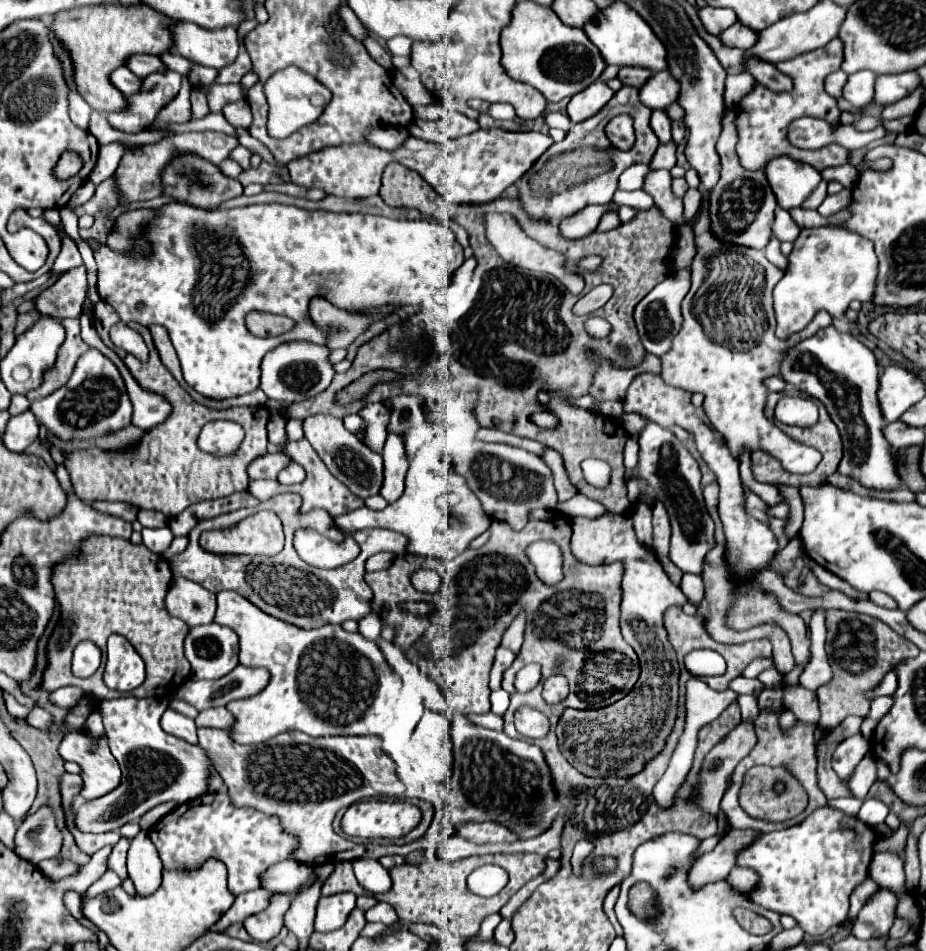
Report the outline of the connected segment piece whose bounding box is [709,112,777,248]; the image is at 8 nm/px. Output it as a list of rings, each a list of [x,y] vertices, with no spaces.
[[[727,112],[723,118],[723,134],[717,142],[717,152],[721,156],[721,178],[717,186],[711,190],[711,200],[709,200],[713,230],[725,242],[763,248],[771,238],[771,222],[773,222],[773,212],[777,208],[777,200],[775,194],[771,192],[767,176],[761,170],[751,172],[741,166],[739,156],[735,152],[735,144],[737,144],[735,112]]]

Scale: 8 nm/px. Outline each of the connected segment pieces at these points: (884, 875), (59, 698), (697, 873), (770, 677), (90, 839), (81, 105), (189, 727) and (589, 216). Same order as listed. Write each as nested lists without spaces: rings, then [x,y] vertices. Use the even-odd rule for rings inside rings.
[[[881,852],[875,854],[869,866],[869,878],[883,888],[893,890],[895,894],[905,892],[905,874],[903,874],[903,858],[897,852]]]
[[[65,686],[65,688],[59,688],[49,694],[49,704],[65,708],[65,710],[75,708],[79,704],[79,700],[81,700],[81,690],[77,686]]]
[[[733,828],[711,852],[703,854],[703,858],[699,858],[691,866],[689,876],[687,876],[689,884],[697,890],[709,882],[719,882],[719,880],[727,878],[727,874],[735,866],[737,850],[747,846],[747,842],[753,842],[755,836],[759,836],[759,832]]]
[[[772,667],[763,671],[758,679],[765,685],[768,689],[781,689],[783,675]]]
[[[69,826],[69,832],[73,834],[79,850],[89,854],[89,856],[93,856],[97,850],[101,850],[105,846],[115,846],[121,838],[117,832],[111,832],[111,834],[79,834],[79,830],[75,830],[75,826]]]
[[[69,90],[69,116],[71,120],[79,126],[79,128],[87,128],[87,122],[89,122],[89,114],[91,114],[91,108],[89,104],[79,96],[75,94],[73,90]]]
[[[171,708],[165,710],[165,714],[161,716],[161,728],[171,734],[177,736],[181,740],[187,740],[189,744],[197,744],[197,728],[195,722]]]
[[[605,204],[605,206],[585,206],[583,210],[579,210],[577,214],[559,220],[559,234],[567,240],[573,238],[583,238],[591,232],[595,232],[599,218],[607,212],[607,210],[615,210],[613,204]]]

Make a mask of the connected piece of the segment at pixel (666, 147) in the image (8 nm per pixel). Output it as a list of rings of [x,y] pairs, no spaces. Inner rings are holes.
[[[667,142],[667,144],[661,144],[649,164],[651,170],[657,170],[657,168],[665,168],[665,170],[671,170],[675,166],[675,142]]]

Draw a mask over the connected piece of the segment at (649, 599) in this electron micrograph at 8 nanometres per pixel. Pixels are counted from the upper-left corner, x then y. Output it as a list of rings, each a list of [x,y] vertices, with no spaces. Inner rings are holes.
[[[601,514],[597,518],[573,518],[571,552],[583,564],[623,564],[621,634],[639,656],[641,678],[623,700],[611,706],[599,710],[565,708],[555,730],[559,748],[585,776],[633,776],[663,748],[675,722],[679,664],[667,640],[661,616],[669,606],[683,606],[689,600],[681,588],[669,580],[655,552],[639,544],[631,516]]]

